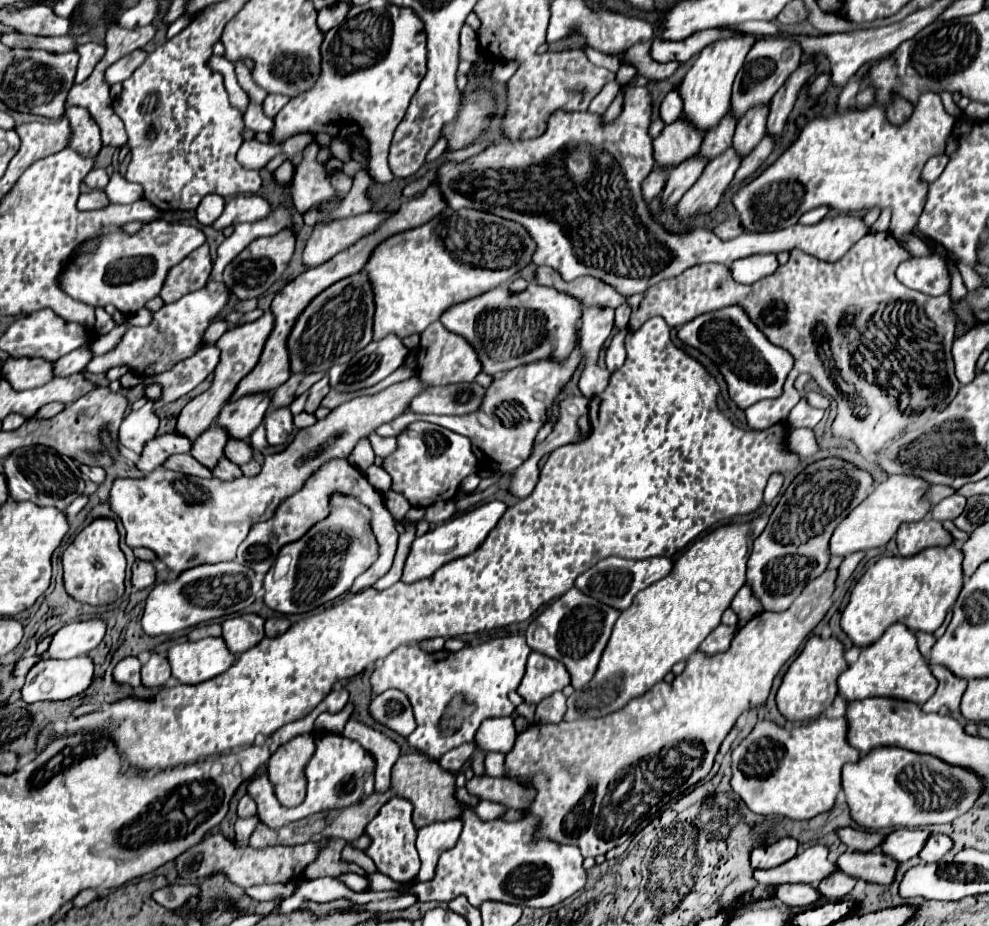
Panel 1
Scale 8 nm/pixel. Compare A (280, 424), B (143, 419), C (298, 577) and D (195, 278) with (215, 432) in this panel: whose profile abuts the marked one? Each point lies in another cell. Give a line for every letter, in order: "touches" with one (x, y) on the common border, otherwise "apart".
A: apart
B: apart
C: apart
D: apart

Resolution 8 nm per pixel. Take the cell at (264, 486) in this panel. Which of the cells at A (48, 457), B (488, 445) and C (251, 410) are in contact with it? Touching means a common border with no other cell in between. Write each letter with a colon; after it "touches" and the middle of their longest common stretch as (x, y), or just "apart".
A: apart
B: touches (390, 421)
C: apart

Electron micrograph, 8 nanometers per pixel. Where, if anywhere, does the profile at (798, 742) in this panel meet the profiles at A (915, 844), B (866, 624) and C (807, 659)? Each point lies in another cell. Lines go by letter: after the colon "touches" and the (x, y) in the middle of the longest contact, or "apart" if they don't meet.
A: apart
B: apart
C: touches (809, 720)

